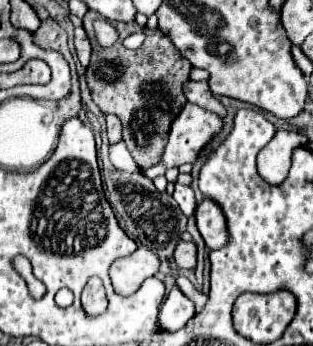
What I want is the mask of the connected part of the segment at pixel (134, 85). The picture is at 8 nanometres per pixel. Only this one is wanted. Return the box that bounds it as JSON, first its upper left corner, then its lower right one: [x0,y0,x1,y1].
[85,22,191,172]

